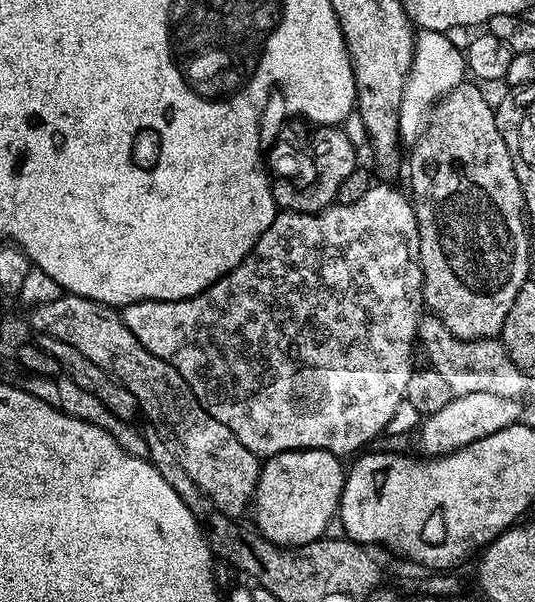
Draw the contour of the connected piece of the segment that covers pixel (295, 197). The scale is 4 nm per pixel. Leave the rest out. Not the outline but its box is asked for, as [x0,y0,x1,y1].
[268,123,359,213]

